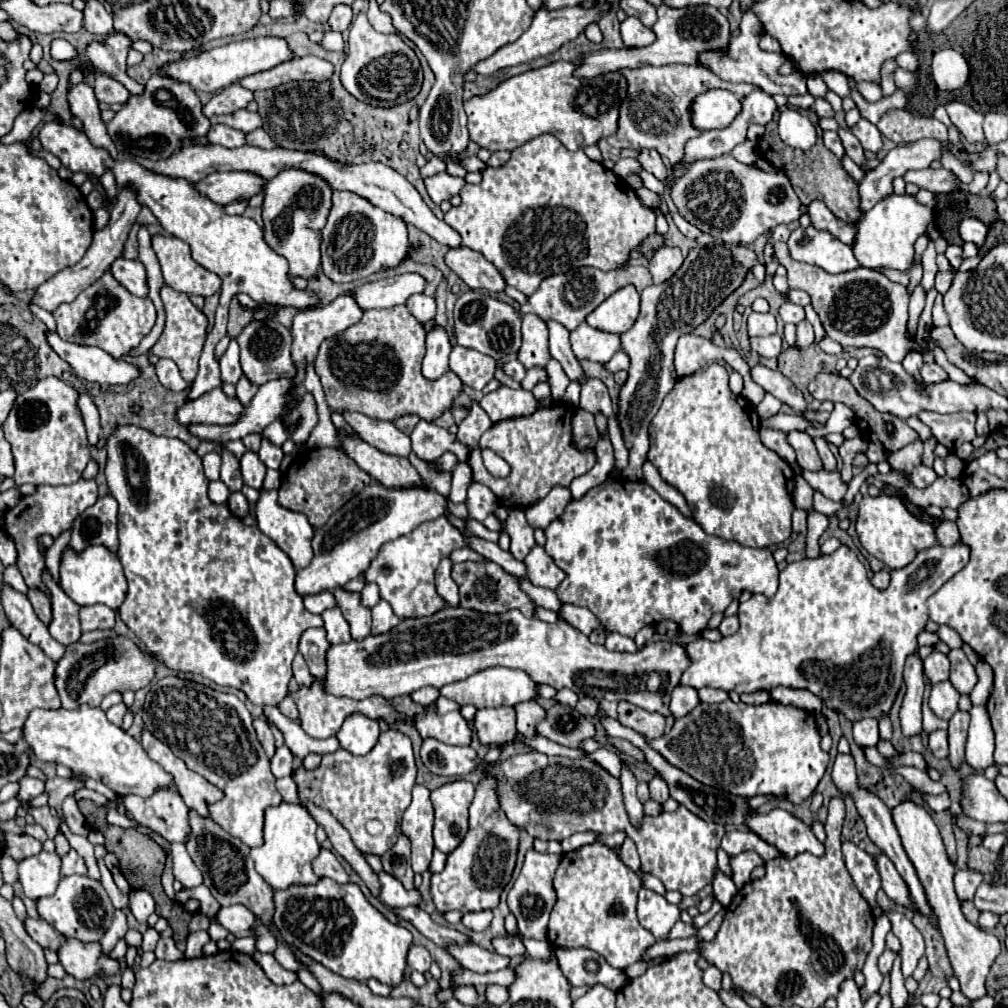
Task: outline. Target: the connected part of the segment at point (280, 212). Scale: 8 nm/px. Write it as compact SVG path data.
M288 169L278 177L270 179L264 189L264 241L272 251L288 259L288 275L312 279L320 273L320 239L322 229L328 219L328 211L332 207L332 189L318 175Z

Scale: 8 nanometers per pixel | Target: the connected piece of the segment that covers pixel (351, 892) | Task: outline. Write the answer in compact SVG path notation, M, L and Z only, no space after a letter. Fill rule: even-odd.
M324 877L316 885L294 885L286 891L274 891L274 903L276 903L274 923L278 925L284 941L296 945L302 953L316 959L330 971L362 983L368 979L378 979L380 983L390 987L398 985L404 979L406 953L412 945L412 933L400 925L390 923L376 907L372 907L358 885L354 883L338 885L336 881Z

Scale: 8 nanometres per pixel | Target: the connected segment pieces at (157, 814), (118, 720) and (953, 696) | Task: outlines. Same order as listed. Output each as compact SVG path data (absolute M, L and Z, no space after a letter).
M158 791L148 799L126 795L122 803L138 823L154 829L168 843L186 843L190 839L190 809L184 805L176 791Z
M118 703L118 705L110 707L110 709L106 711L108 721L110 721L110 723L114 723L114 725L122 725L122 717L124 717L124 713L126 713L126 711L128 711L128 707L126 707L124 703Z
M942 681L932 685L932 693L928 699L928 707L932 709L932 713L940 719L950 719L956 709L958 709L958 699L960 693L952 687L950 681Z

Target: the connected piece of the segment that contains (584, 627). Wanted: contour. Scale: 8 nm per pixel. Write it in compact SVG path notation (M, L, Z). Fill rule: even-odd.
M564 603L562 611L560 611L560 617L566 619L572 627L576 627L578 631L582 631L584 635L590 635L594 629L602 629L604 633L608 633L604 629L604 625L600 623L600 619L596 619L596 615L592 611L588 611L588 609L584 609L584 607Z

